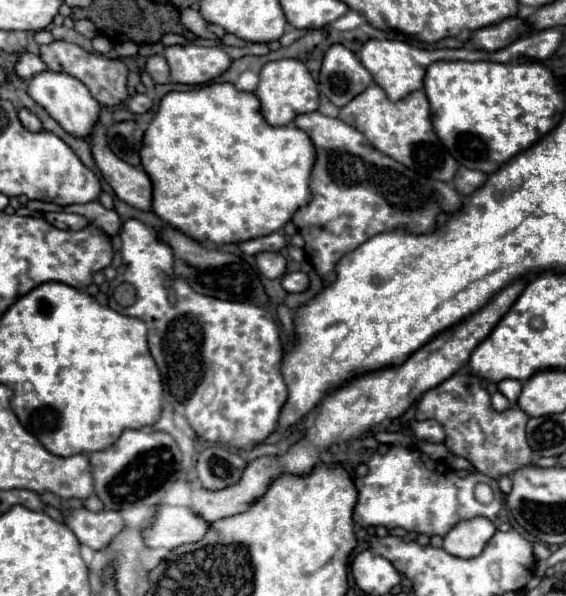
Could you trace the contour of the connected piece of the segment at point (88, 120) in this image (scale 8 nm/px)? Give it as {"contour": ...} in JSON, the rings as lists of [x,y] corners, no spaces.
{"contour":[[[42,72],[42,74],[36,74],[30,82],[28,82],[28,94],[72,136],[76,138],[86,138],[94,132],[96,128],[96,122],[98,122],[98,116],[100,116],[100,104],[90,96],[88,88],[64,74],[64,72]]]}

